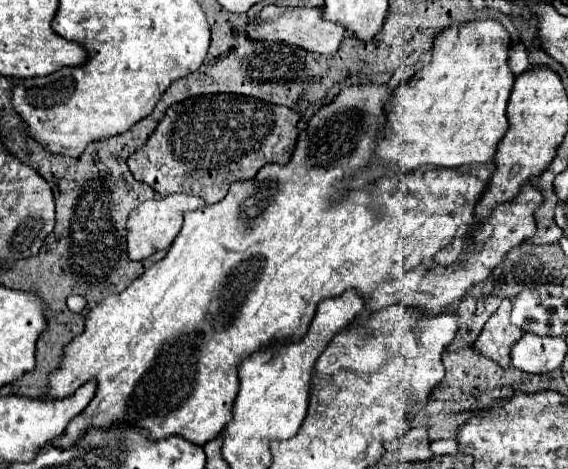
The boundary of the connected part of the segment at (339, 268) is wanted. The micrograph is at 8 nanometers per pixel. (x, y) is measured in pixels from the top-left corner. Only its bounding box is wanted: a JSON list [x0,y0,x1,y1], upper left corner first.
[45,84,543,448]

